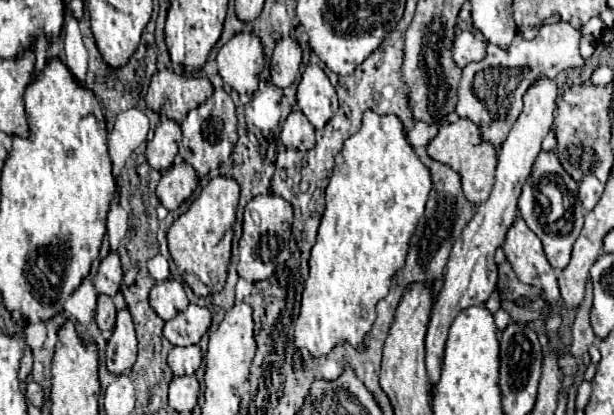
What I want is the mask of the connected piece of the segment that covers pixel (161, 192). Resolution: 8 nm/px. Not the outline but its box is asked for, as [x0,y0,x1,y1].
[156,159,198,211]

